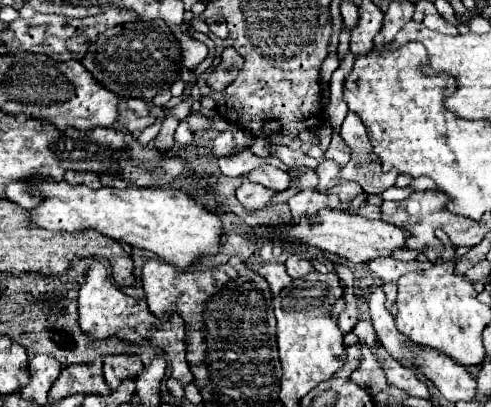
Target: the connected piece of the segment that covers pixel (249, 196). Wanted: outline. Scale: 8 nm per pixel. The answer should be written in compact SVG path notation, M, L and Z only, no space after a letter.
M246 179L246 185L240 185L236 191L238 201L246 207L246 209L262 209L272 197L276 195L274 189L268 189L260 183L252 183Z

